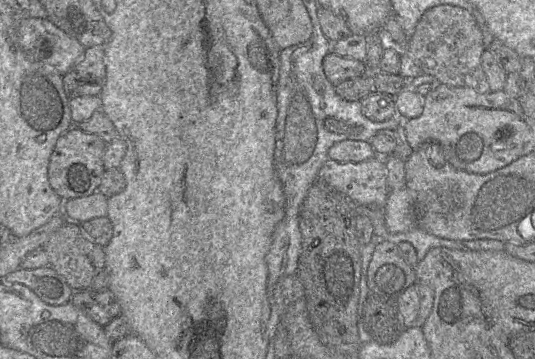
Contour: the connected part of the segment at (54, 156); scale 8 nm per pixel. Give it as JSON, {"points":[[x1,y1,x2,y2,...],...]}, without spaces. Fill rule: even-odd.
{"points":[[76,125,58,137,49,160,48,180,61,199,85,197,97,191,106,170,103,163,106,145,101,137]]}

